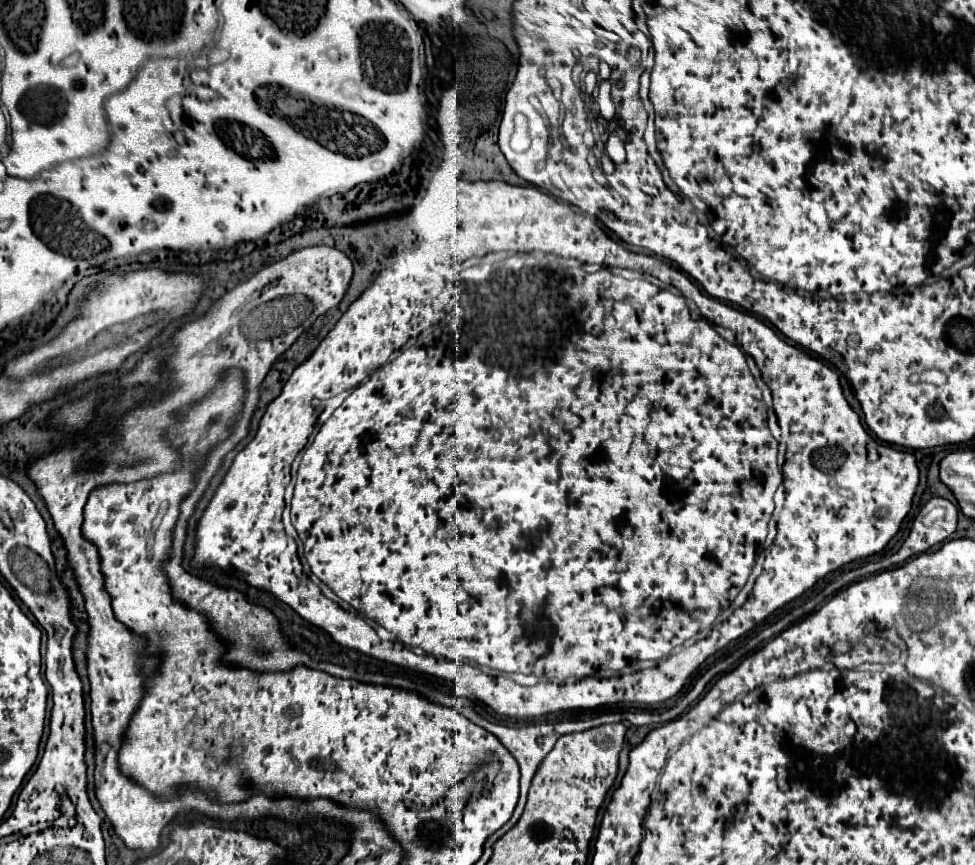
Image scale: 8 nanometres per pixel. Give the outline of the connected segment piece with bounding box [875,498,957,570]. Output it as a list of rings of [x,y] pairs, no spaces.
[[[931,498],[925,502],[921,512],[913,520],[913,528],[901,546],[901,550],[875,564],[875,570],[891,568],[893,564],[901,564],[915,554],[927,552],[935,544],[941,544],[949,538],[957,528],[957,506],[945,498]]]

